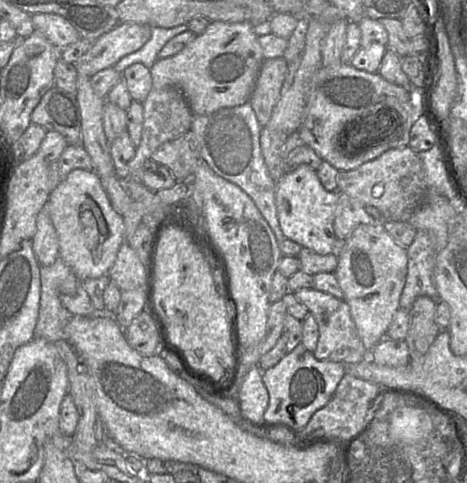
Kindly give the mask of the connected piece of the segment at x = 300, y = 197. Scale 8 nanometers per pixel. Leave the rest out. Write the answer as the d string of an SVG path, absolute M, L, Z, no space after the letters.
M299 166L284 174L276 185L275 204L281 231L287 239L320 255L339 251L344 241L339 241L334 233L338 193L327 191L315 170L308 166Z

